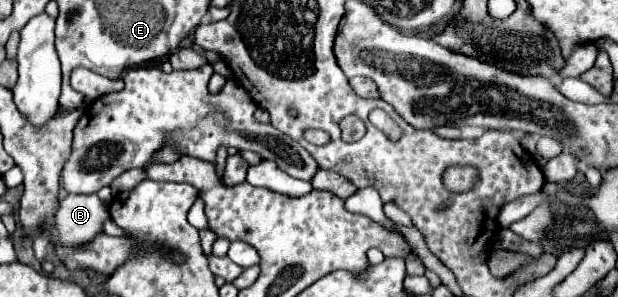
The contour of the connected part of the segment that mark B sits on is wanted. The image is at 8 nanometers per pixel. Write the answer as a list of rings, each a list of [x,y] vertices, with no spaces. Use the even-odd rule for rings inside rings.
[[[67,195],[57,209],[57,215],[53,217],[53,245],[65,245],[65,247],[79,247],[89,241],[93,241],[97,235],[103,233],[103,223],[109,217],[107,205],[97,195]]]

